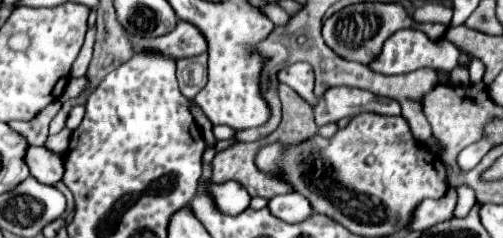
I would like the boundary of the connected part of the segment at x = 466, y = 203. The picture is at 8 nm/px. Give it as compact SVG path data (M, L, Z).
M464 184L460 188L456 188L456 190L458 190L458 206L454 210L454 216L464 218L470 212L470 208L474 206L474 202L476 202L476 194L472 192L472 188L468 188Z

